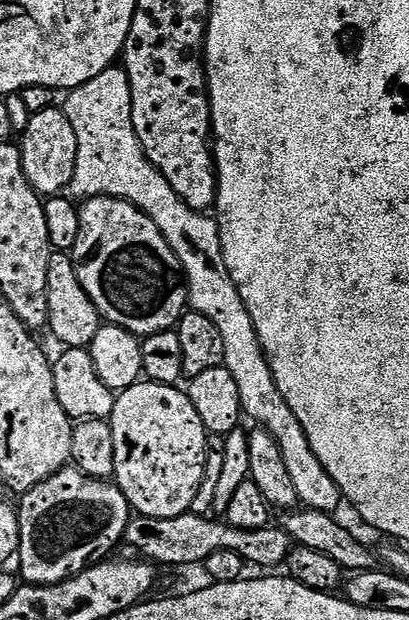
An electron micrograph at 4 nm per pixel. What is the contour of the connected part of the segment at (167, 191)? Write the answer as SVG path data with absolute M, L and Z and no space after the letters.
M113 66L102 70L96 78L91 78L85 85L69 91L66 98L68 101L62 104L62 110L66 118L70 118L70 126L74 126L74 138L78 138L78 162L74 166L74 178L70 185L71 195L80 202L90 196L113 196L119 200L125 200L146 213L154 222L154 226L162 230L166 242L172 248L173 257L179 260L184 268L184 276L188 279L188 303L191 311L206 315L218 326L218 331L222 334L225 350L223 366L228 368L235 385L238 386L243 411L247 415L252 415L254 419L260 420L256 422L259 422L272 435L274 442L278 442L278 450L282 450L282 462L286 462L286 470L294 481L294 490L298 490L300 504L319 512L335 513L336 507L342 504L340 487L334 482L334 478L330 478L330 474L326 474L326 466L318 462L318 454L310 450L310 442L306 438L306 430L302 430L302 422L294 418L294 410L286 406L286 398L282 398L274 382L274 374L268 365L268 356L262 350L260 339L254 330L254 322L242 302L242 294L238 294L234 282L228 276L220 245L220 227L216 225L211 215L195 212L190 206L186 206L186 202L182 202L182 198L174 194L174 186L170 186L170 182L166 182L166 178L162 178L159 170L146 158L138 142L138 134L134 130L130 82L123 67Z

